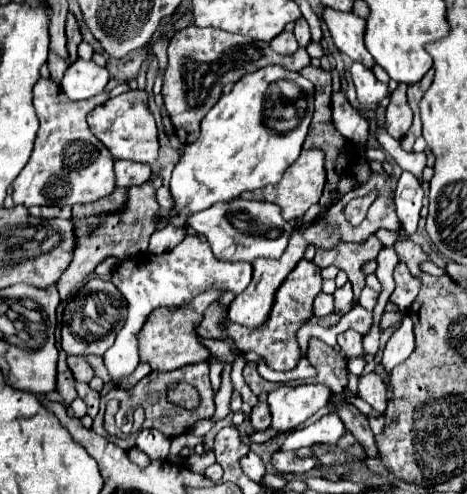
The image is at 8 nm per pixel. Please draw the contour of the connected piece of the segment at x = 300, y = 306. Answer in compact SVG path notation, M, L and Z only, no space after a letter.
M303 258L293 268L293 272L287 276L287 280L281 284L281 288L277 290L275 304L273 304L273 310L271 310L269 320L267 320L265 326L261 326L257 330L249 330L249 328L227 322L227 332L235 340L237 348L243 350L243 352L261 354L267 360L267 366L273 368L273 370L291 370L291 368L295 368L297 360L301 358L295 332L307 318L311 318L311 314L313 314L311 304L313 304L313 298L321 292L321 280L323 280L321 278L321 268L313 260Z

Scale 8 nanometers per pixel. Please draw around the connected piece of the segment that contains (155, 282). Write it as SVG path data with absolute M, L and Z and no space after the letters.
M189 232L181 244L177 244L173 250L163 254L151 254L143 252L133 258L123 260L117 270L111 276L113 284L119 288L119 292L125 296L129 304L129 318L121 332L117 334L115 344L103 354L105 368L111 376L111 382L119 386L119 382L133 374L137 368L139 354L137 354L137 334L141 332L143 324L147 322L149 314L159 306L183 306L189 304L197 294L205 290L225 290L239 294L243 292L251 282L251 264L249 262L221 262L213 256L207 240L203 240L199 234Z

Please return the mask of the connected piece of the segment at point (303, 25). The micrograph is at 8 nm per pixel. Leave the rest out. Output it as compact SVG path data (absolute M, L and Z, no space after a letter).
M299 18L299 20L295 22L293 34L295 34L299 46L307 46L307 44L309 44L309 40L311 40L311 32L309 32L309 26L307 26L307 20L305 20L305 18Z

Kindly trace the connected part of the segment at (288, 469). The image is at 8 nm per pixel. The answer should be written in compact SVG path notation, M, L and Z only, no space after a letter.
M275 452L271 464L279 474L299 474L299 476L307 474L313 468L313 460L297 458L293 452Z

